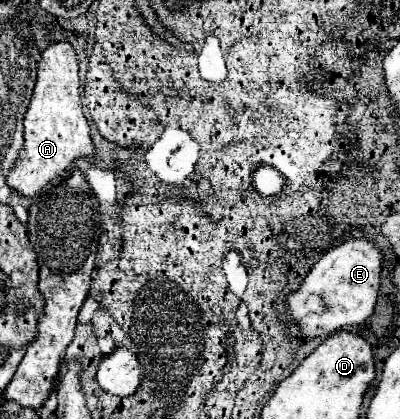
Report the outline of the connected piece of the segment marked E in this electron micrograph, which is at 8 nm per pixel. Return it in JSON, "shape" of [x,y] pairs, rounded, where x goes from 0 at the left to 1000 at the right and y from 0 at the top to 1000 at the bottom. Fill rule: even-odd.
{"shape":[[[875,573],[815,601],[765,654],[745,692],[715,706],[720,764],[745,783],[755,807],[825,802],[865,778],[905,773],[930,745],[950,683],[955,606],[935,578]]]}

